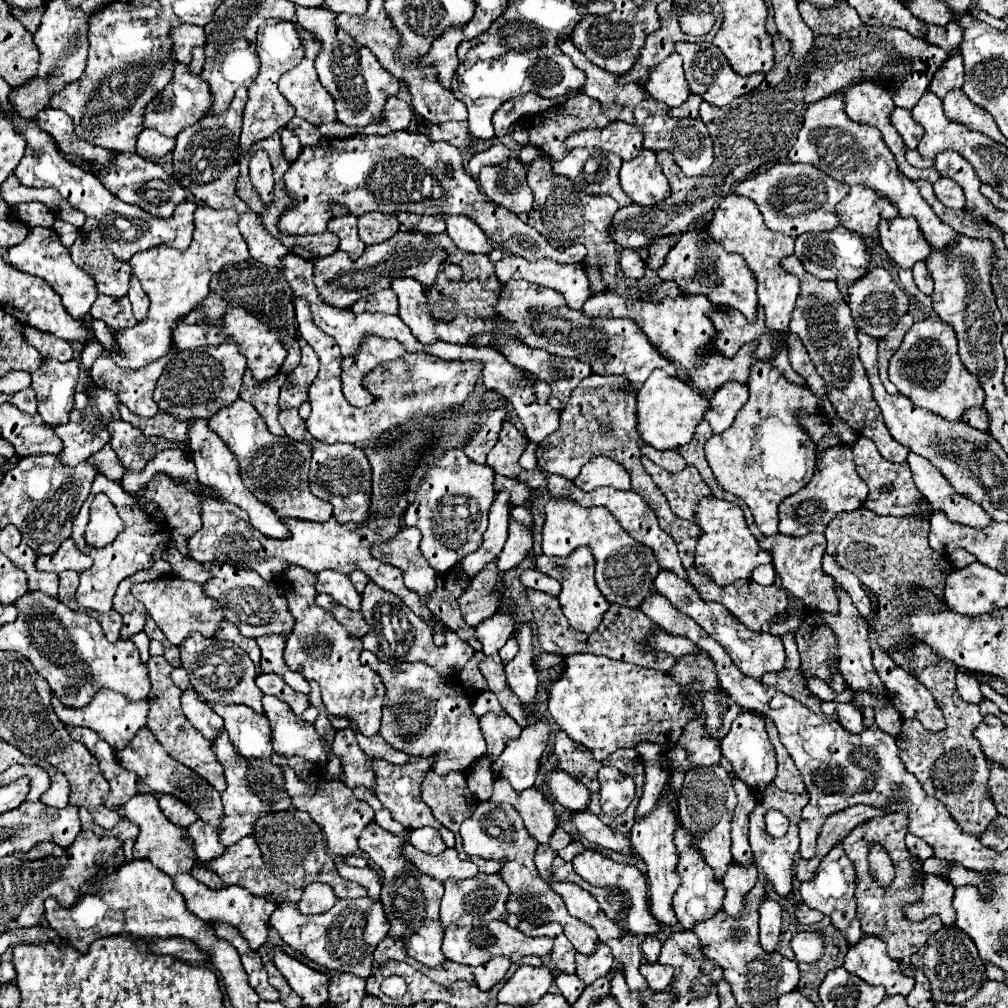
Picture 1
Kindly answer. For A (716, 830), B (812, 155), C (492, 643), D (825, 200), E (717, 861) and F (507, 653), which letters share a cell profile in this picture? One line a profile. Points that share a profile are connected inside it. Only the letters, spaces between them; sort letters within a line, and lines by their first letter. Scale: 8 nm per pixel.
A E
B
C
D
F

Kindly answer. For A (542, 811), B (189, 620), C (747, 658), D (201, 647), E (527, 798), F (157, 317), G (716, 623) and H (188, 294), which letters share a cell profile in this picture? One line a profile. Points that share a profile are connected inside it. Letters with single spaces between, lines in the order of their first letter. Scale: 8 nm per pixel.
A E
B
C G
D
F H

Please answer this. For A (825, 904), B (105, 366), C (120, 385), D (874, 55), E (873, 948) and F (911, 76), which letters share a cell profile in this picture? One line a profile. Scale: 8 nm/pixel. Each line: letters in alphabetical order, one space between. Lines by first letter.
A
B C
D F
E

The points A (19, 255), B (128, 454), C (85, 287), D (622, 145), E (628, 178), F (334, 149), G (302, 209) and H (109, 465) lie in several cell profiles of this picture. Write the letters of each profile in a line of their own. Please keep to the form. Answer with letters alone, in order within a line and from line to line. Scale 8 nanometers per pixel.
A C
B
D
E
F G
H

